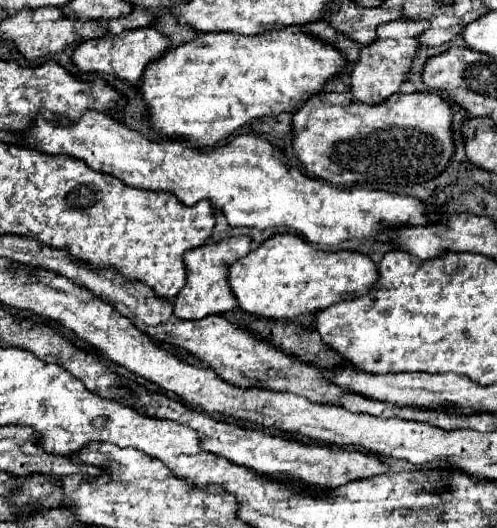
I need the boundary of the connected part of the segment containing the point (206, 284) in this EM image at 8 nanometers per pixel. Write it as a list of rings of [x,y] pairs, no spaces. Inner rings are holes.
[[[224,238],[214,244],[204,244],[198,248],[192,248],[184,254],[186,264],[186,286],[180,290],[180,294],[174,298],[174,314],[184,320],[198,320],[210,314],[222,314],[236,306],[236,298],[230,292],[228,286],[228,268],[234,260],[240,256],[246,256],[250,252],[250,238]]]

